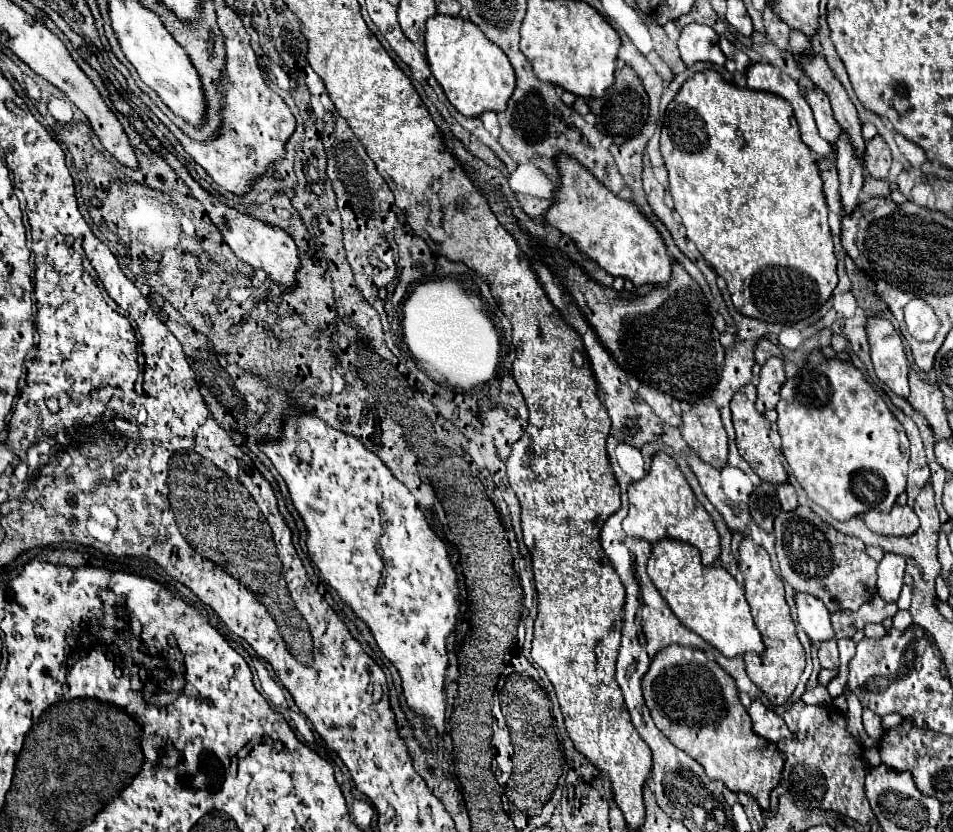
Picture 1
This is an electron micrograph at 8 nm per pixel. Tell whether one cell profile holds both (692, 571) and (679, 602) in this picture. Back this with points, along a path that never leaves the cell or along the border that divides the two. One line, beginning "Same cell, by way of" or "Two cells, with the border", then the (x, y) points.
Same cell, by way of (686, 587)

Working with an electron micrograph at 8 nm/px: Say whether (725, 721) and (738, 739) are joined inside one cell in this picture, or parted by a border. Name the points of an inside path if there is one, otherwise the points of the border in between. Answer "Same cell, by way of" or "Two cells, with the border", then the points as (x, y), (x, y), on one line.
Same cell, by way of (728, 736)

